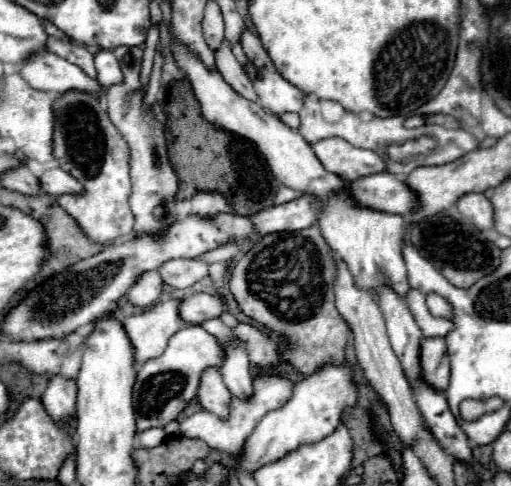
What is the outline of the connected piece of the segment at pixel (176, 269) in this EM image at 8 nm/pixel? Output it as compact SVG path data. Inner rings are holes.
M168 260L160 266L160 276L164 284L172 288L190 288L194 282L202 280L208 274L208 264L202 260Z

